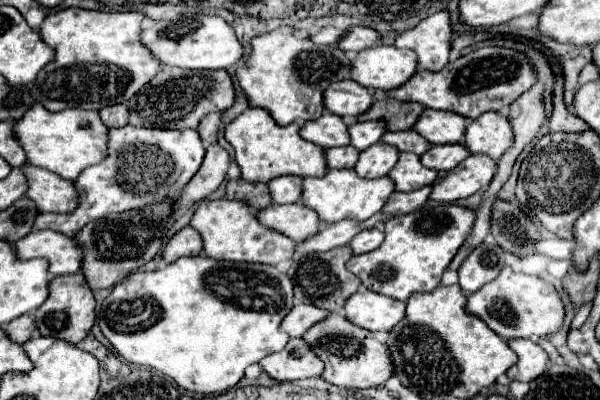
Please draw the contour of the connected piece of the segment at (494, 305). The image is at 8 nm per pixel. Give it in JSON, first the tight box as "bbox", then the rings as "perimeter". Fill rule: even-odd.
{"bbox":[466,267,566,341],"perimeter":[[[504,267],[504,271],[500,271],[492,283],[486,283],[480,291],[476,291],[476,295],[470,295],[466,307],[472,311],[472,315],[478,315],[494,333],[498,333],[502,341],[552,335],[560,331],[566,317],[564,303],[554,285],[540,277],[518,273],[512,267]]]}

